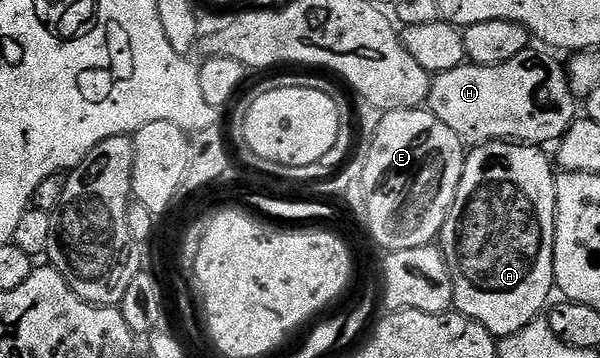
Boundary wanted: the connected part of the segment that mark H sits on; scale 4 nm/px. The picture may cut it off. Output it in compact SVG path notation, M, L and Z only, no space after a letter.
M526 50L515 54L515 58L505 64L483 66L466 62L455 70L436 73L429 89L428 111L435 113L439 122L443 122L443 126L451 126L451 130L455 130L469 146L490 142L520 142L546 146L545 144L552 145L560 141L565 131L573 125L579 112L579 104L569 86L569 78L563 64L544 56L541 52L533 51Z

